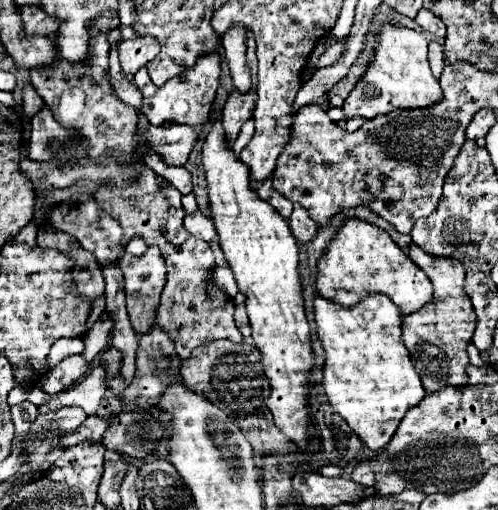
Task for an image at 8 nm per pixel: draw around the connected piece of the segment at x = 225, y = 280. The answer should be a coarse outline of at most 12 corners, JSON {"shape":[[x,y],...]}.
{"shape":[[227,266],[217,268],[215,284],[231,298],[239,292]]}

